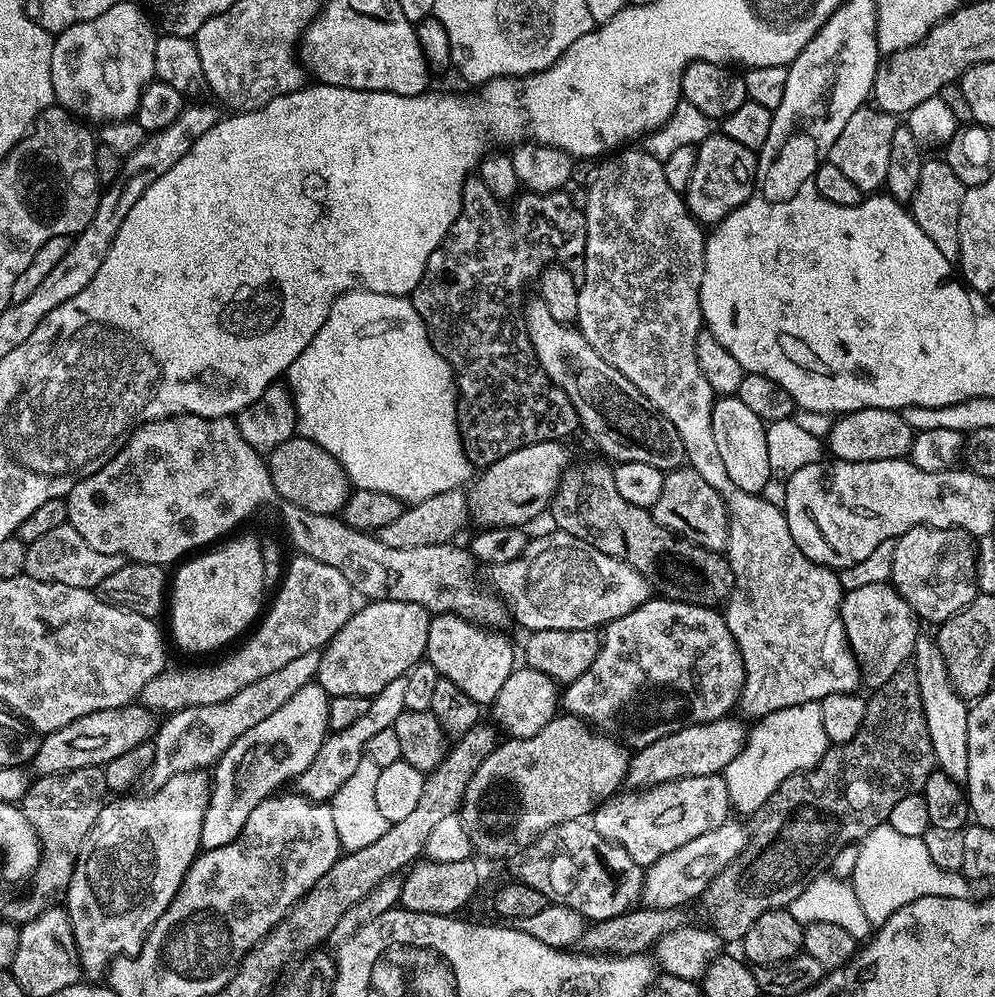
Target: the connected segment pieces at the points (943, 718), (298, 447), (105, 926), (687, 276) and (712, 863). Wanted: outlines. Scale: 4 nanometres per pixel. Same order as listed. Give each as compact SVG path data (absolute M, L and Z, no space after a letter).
M917 635L912 654L918 690L922 694L922 710L926 714L926 730L930 734L936 768L945 772L952 780L967 781L966 722L968 721L969 701L954 690L950 682L950 674L946 670L946 658L942 658L942 650L931 635Z
M299 434L282 442L267 457L268 473L276 488L277 497L289 504L296 504L302 510L330 516L339 513L348 500L350 485L342 465L330 453L322 450L313 440Z
M201 770L174 774L170 782L144 794L148 796L128 794L105 803L98 814L98 822L94 822L78 854L66 897L66 911L74 934L80 971L89 981L103 981L108 967L117 956L137 956L140 953L148 932L178 894L184 875L201 851L202 818L206 818L211 793L209 773Z
M646 150L628 151L617 151L603 161L605 164L597 170L584 204L582 200L586 250L575 323L600 357L610 362L618 374L634 382L653 409L670 421L674 430L678 430L687 467L702 474L704 481L714 486L724 500L728 511L726 559L734 574L734 586L723 605L722 615L730 634L734 634L734 642L744 663L739 715L755 722L766 714L774 714L774 710L786 710L786 706L815 704L830 694L856 692L862 684L860 663L848 645L846 630L842 626L839 575L833 569L806 558L806 554L798 550L794 534L790 534L781 505L771 504L763 495L755 496L746 494L746 490L738 490L726 475L726 466L718 454L714 429L710 426L714 393L706 378L702 378L702 370L698 370L696 353L698 334L704 323L700 287L704 273L705 229L688 213L683 195L670 190L662 161Z
M729 822L710 830L706 834L698 834L694 842L686 842L686 846L678 846L678 850L670 850L670 854L662 854L658 862L647 865L644 874L644 885L640 891L640 899L646 908L684 908L691 900L707 893L712 880L748 845L750 832L735 822Z

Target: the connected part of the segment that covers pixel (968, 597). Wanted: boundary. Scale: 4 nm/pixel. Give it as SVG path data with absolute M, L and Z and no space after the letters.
M919 524L897 536L895 541L890 583L921 621L929 620L933 626L939 626L978 595L978 544L963 528L931 528Z

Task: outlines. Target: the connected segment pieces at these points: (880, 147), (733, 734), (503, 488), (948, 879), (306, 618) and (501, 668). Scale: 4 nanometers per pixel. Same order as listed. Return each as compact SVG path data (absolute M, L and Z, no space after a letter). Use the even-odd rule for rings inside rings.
M875 106L854 110L854 114L850 114L850 122L842 126L842 134L834 138L834 146L830 146L826 157L827 163L838 166L838 170L842 170L842 174L846 174L846 178L850 178L861 193L872 194L883 189L886 166L890 166L890 141L897 127L897 117Z
M740 718L732 719L691 724L674 734L666 734L666 738L658 738L658 742L650 742L650 746L639 749L628 762L627 787L639 790L671 780L723 773L724 768L730 766L730 762L743 750L746 743L745 721Z
M547 440L514 450L498 462L487 465L467 489L468 511L473 521L487 528L528 526L535 516L549 511L564 471L570 466L565 445ZM473 487L473 488L472 488ZM472 488L472 489L471 489Z
M886 822L870 830L868 837L860 841L855 852L856 861L852 864L850 883L854 894L858 894L862 911L873 926L884 924L886 918L894 914L894 910L902 910L902 906L923 896L966 900L973 895L973 885L961 871L944 872L934 866L934 862L930 862L930 853L926 851L923 836L910 838L906 834L898 834L898 830Z
M296 554L293 557L280 584L280 593L273 598L272 605L270 600L251 635L236 646L241 648L233 647L224 654L229 656L221 655L216 658L221 660L213 664L196 664L193 668L184 669L165 667L163 672L142 686L139 703L153 714L171 714L194 706L214 706L214 702L234 698L238 690L246 690L246 686L258 682L258 678L266 678L274 674L274 670L282 670L282 666L288 665L293 658L323 649L351 618L354 593L350 582L346 582L334 566L326 566L326 562L318 562L309 556Z
M442 612L430 619L430 630L426 642L426 659L443 679L454 682L474 702L481 706L491 705L498 690L506 683L517 667L518 656L512 653L512 644L503 636L503 631L493 630L473 620L462 618L456 612Z

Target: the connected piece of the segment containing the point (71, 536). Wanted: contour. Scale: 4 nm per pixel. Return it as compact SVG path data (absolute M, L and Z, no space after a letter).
M66 523L58 526L58 530L42 534L42 538L28 545L24 572L30 578L38 578L42 582L96 590L101 582L110 578L110 574L114 574L114 570L121 568L125 562L123 556L102 554L102 550L94 550L94 546L90 546L90 542L86 542L86 538L78 534L78 530Z

